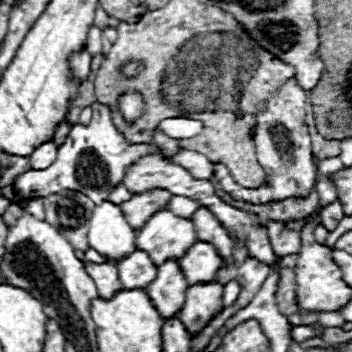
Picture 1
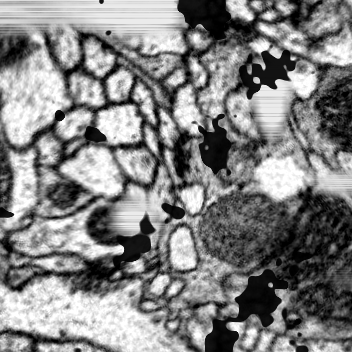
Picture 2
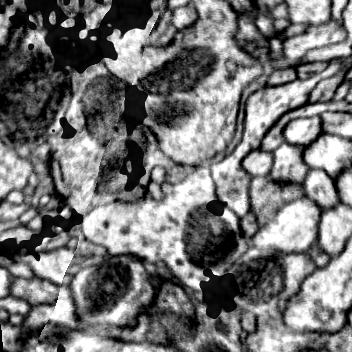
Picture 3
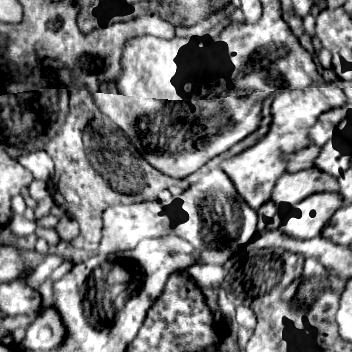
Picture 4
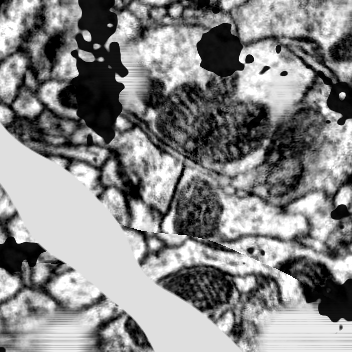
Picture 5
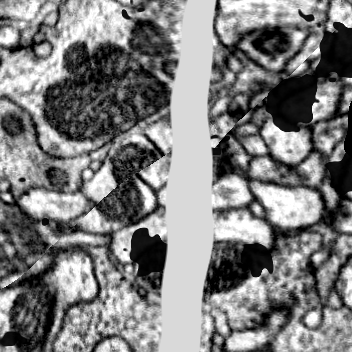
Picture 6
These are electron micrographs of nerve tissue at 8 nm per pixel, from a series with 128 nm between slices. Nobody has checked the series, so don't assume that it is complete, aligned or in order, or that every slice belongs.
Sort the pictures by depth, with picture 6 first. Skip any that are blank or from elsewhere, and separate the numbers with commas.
6, 5, 4, 3, 1, 2

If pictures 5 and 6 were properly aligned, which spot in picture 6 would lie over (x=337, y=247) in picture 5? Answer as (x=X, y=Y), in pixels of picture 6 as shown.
(x=22, y=246)

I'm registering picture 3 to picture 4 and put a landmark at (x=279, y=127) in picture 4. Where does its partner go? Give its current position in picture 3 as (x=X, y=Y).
(x=248, y=129)

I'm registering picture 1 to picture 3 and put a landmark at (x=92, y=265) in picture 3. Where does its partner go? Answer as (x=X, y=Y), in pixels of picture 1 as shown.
(x=93, y=52)

